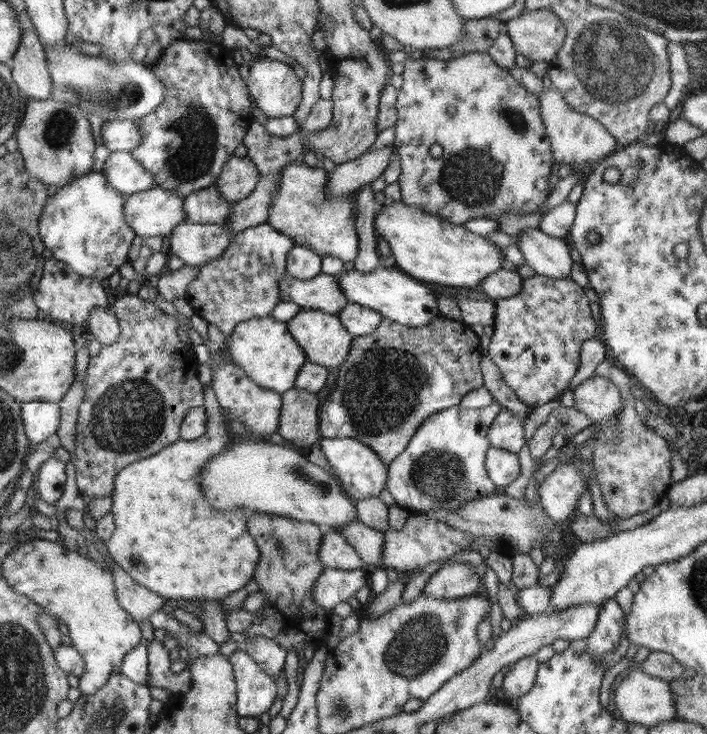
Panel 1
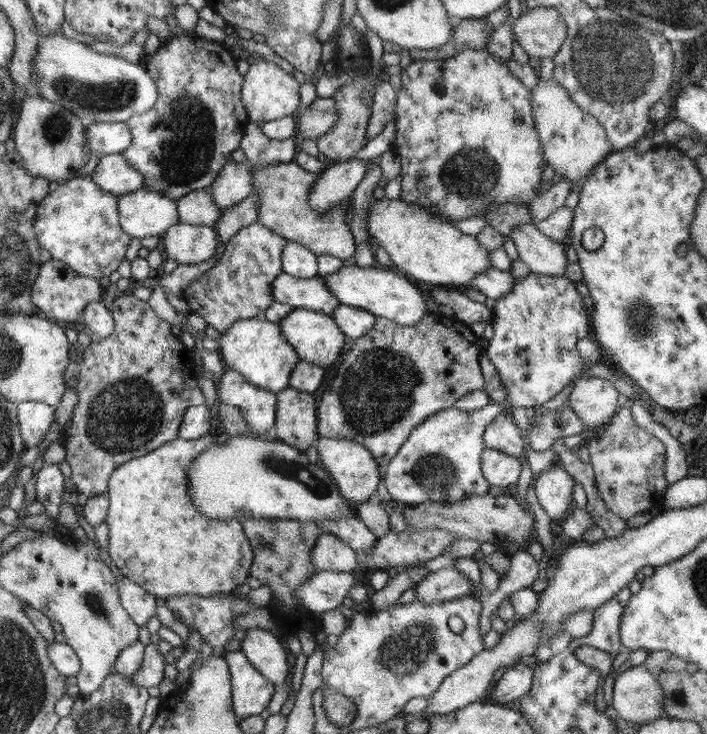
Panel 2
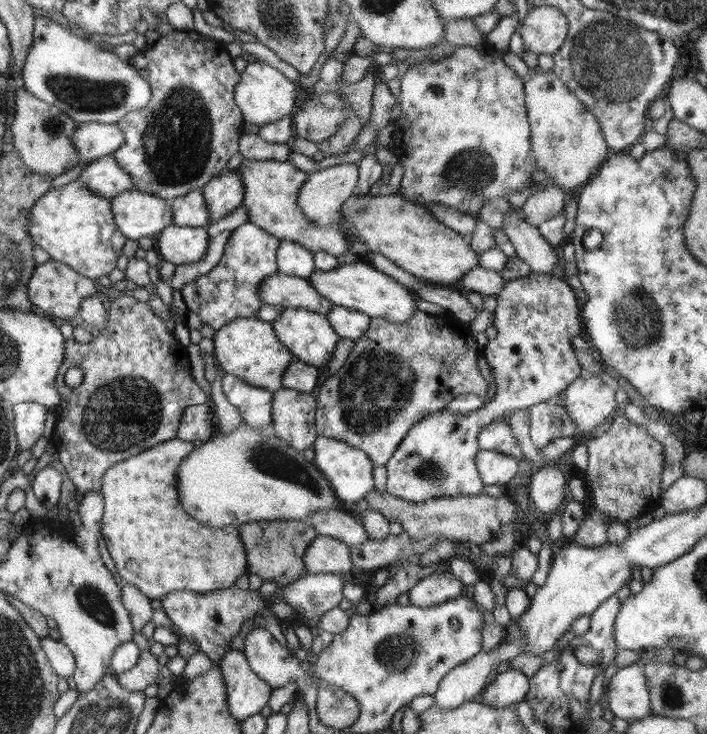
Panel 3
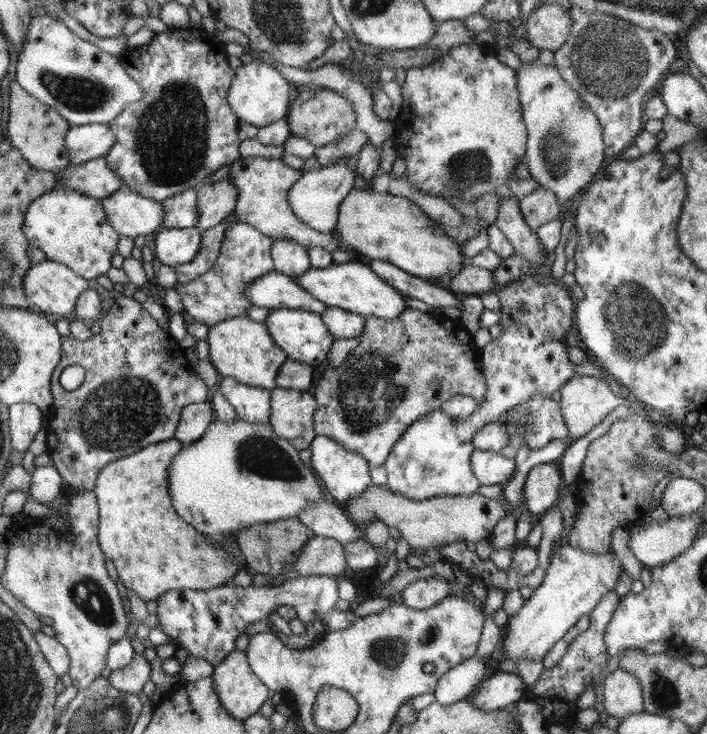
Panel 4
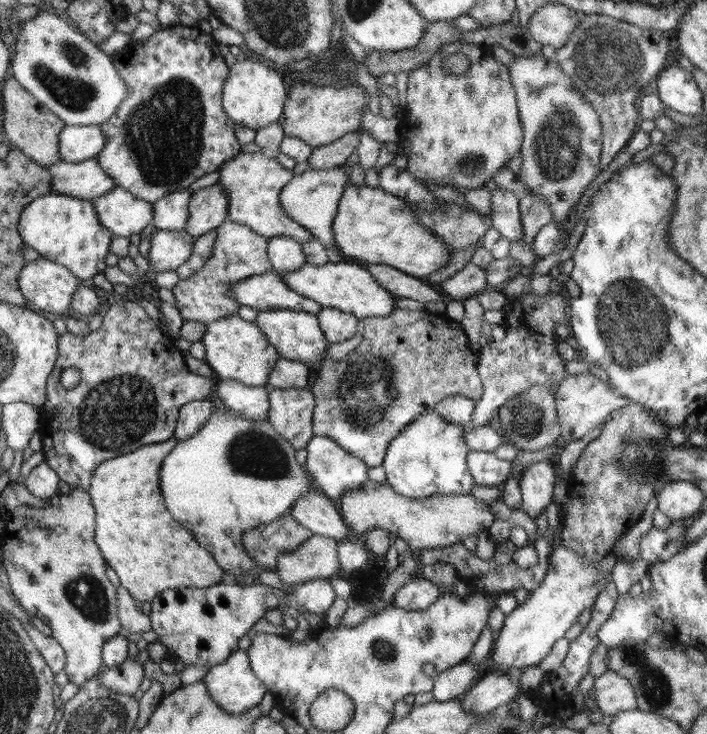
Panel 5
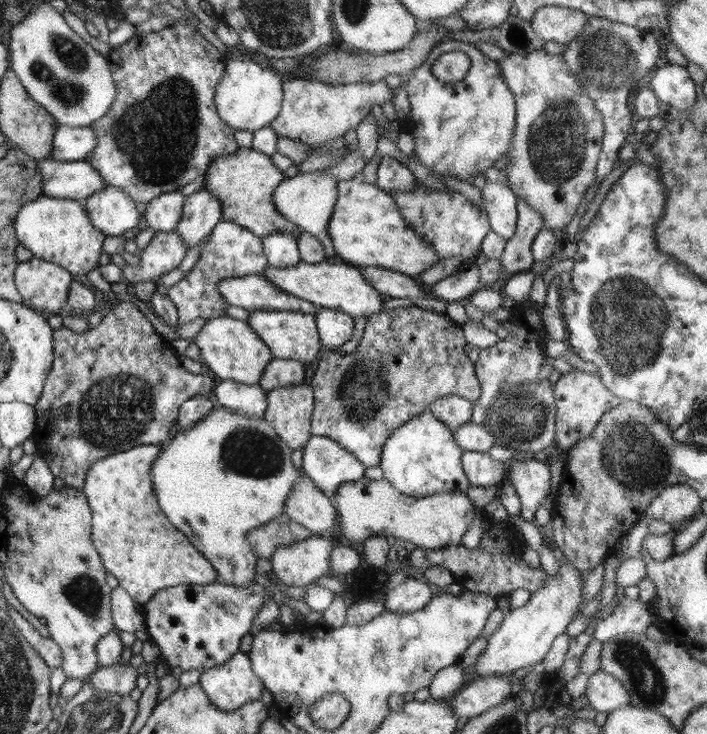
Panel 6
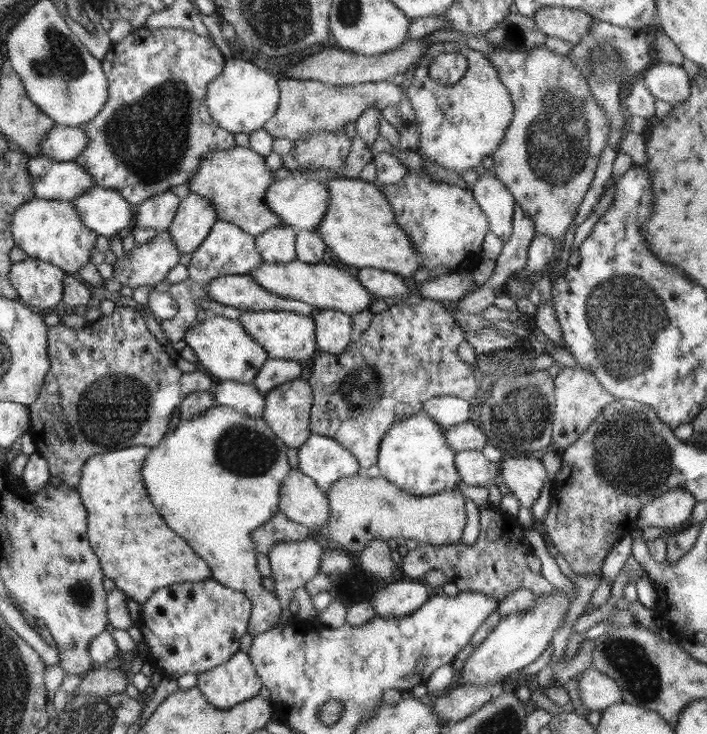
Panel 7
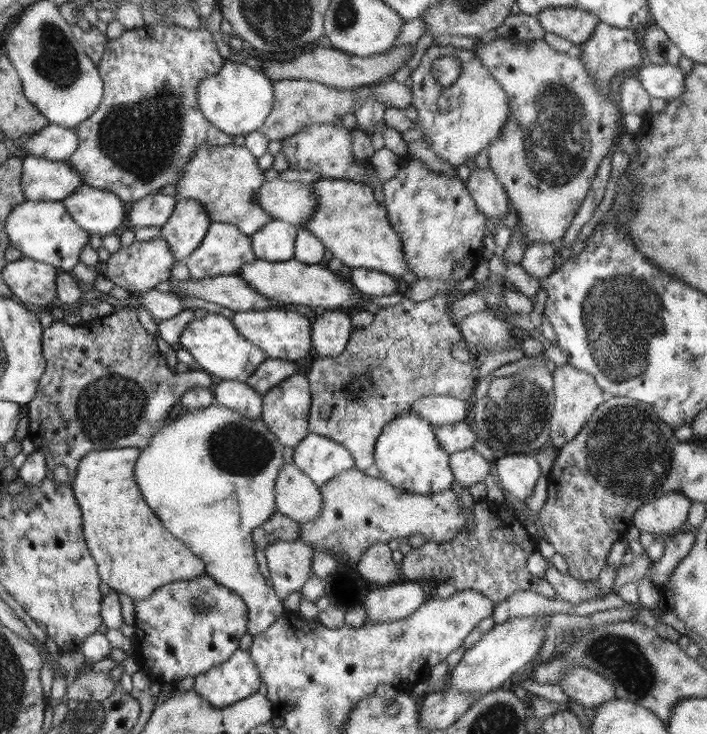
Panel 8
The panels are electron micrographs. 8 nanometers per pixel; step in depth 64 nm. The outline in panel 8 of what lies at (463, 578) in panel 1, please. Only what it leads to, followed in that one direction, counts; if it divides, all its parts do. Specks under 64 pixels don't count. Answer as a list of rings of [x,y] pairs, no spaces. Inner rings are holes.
[[[410,580],[372,590],[364,602],[367,621],[390,623],[406,618],[427,599],[424,588]]]

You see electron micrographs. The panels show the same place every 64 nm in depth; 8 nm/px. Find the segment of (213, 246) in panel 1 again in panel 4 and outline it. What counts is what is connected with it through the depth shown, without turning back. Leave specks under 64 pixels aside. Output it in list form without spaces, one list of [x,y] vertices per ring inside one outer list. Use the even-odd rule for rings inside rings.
[[[160,228],[152,238],[156,266],[166,264],[171,267],[186,264],[198,254],[202,244],[202,231],[198,228]]]

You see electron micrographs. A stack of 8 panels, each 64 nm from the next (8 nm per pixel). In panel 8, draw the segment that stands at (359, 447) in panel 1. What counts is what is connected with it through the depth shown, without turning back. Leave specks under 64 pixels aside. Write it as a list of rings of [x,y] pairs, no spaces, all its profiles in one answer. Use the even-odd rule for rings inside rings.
[[[310,432],[295,446],[293,464],[319,487],[340,472],[355,468],[354,457],[347,448],[331,438]]]

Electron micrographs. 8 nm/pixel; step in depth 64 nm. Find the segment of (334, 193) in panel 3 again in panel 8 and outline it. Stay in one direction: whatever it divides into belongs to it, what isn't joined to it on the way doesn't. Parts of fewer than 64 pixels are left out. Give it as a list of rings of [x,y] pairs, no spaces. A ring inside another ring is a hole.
[[[278,178],[265,181],[260,186],[256,192],[256,203],[273,219],[300,228],[316,215],[318,193],[312,184]]]

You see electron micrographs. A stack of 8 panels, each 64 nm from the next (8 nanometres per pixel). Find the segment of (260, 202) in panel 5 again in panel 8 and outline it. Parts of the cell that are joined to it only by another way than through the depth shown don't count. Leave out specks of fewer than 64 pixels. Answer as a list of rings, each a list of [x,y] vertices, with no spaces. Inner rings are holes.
[[[202,146],[174,184],[177,194],[202,203],[213,222],[226,222],[252,237],[274,220],[256,203],[256,192],[265,182],[265,170],[258,166],[258,159],[246,146]]]

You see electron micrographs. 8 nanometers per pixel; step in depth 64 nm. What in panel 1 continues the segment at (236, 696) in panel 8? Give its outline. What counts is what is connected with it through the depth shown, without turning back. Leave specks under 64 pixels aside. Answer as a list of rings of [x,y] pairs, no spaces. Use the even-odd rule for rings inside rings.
[[[242,646],[228,660],[234,667],[236,679],[237,715],[258,718],[268,713],[279,696],[275,679],[260,669]]]

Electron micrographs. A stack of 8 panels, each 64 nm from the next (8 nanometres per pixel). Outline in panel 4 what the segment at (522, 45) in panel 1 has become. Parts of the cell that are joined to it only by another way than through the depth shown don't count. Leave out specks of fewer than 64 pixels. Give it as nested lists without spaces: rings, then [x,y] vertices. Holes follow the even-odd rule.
[[[538,5],[526,20],[525,34],[528,42],[538,50],[558,50],[572,29],[572,18],[564,6]]]

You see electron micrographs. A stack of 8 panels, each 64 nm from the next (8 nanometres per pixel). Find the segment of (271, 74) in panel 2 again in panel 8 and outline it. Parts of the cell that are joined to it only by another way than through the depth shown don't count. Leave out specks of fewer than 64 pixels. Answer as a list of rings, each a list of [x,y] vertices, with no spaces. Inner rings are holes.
[[[227,58],[218,74],[199,84],[198,101],[204,117],[213,126],[236,137],[260,129],[272,112],[274,90],[273,81],[266,73]]]

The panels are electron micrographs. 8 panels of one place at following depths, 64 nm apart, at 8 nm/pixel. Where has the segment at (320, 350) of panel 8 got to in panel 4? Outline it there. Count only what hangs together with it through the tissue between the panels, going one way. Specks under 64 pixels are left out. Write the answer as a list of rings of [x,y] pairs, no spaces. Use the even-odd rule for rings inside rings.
[[[328,307],[321,314],[324,324],[336,339],[357,338],[364,330],[366,317],[338,307]]]

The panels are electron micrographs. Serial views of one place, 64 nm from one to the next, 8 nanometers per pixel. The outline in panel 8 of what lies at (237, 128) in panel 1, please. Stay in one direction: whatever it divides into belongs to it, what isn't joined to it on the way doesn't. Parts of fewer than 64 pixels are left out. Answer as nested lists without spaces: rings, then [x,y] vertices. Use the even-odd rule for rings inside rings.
[[[156,23],[156,25],[146,25],[126,30],[120,38],[114,38],[114,40],[108,37],[104,54],[102,54],[102,58],[97,64],[100,77],[104,82],[103,100],[100,107],[96,110],[96,113],[91,118],[88,118],[88,121],[82,122],[80,125],[73,128],[76,133],[78,133],[80,143],[76,153],[72,154],[72,157],[65,159],[64,162],[70,163],[70,167],[76,169],[76,171],[82,175],[84,183],[100,190],[110,191],[118,195],[118,197],[127,204],[136,202],[136,200],[140,200],[140,198],[144,198],[144,196],[148,196],[148,194],[159,193],[160,188],[166,186],[166,184],[176,184],[176,182],[182,178],[182,172],[186,170],[186,164],[191,162],[193,155],[202,146],[229,146],[235,142],[235,138],[232,135],[218,130],[216,126],[213,126],[204,117],[198,101],[199,84],[215,74],[218,74],[224,63],[225,59],[218,53],[212,33],[203,25],[195,30],[182,26]]]

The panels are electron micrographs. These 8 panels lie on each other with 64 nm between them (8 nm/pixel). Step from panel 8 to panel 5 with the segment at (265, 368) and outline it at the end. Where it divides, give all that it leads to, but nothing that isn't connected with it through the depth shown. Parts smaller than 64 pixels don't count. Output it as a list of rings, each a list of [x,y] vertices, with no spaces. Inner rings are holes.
[[[280,358],[268,376],[271,388],[305,388],[308,386],[308,365],[296,360]]]

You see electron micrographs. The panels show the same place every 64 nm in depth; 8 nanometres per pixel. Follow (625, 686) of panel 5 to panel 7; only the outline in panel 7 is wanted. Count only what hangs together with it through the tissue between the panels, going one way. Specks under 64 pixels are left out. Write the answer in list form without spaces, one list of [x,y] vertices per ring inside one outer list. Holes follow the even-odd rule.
[[[588,668],[576,676],[583,707],[602,712],[612,704],[623,702],[623,691],[608,675]]]

